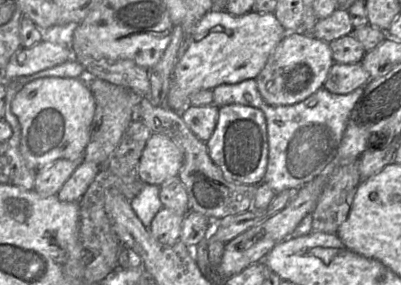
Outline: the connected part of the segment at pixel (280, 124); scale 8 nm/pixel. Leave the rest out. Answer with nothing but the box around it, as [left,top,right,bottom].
[212,78,365,194]

